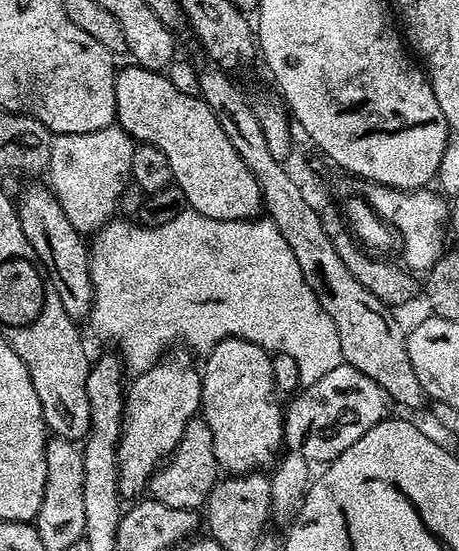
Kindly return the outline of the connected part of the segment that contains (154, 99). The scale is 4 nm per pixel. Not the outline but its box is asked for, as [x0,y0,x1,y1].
[115,66,262,220]

